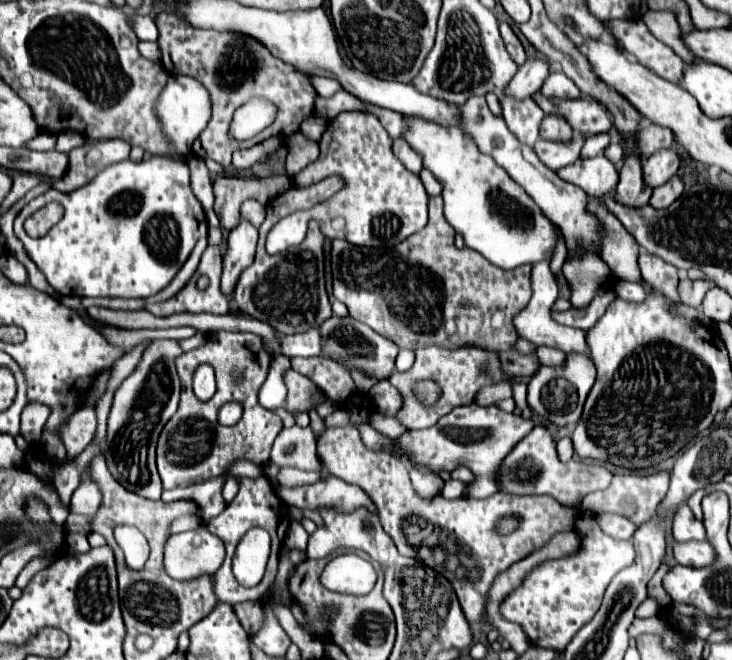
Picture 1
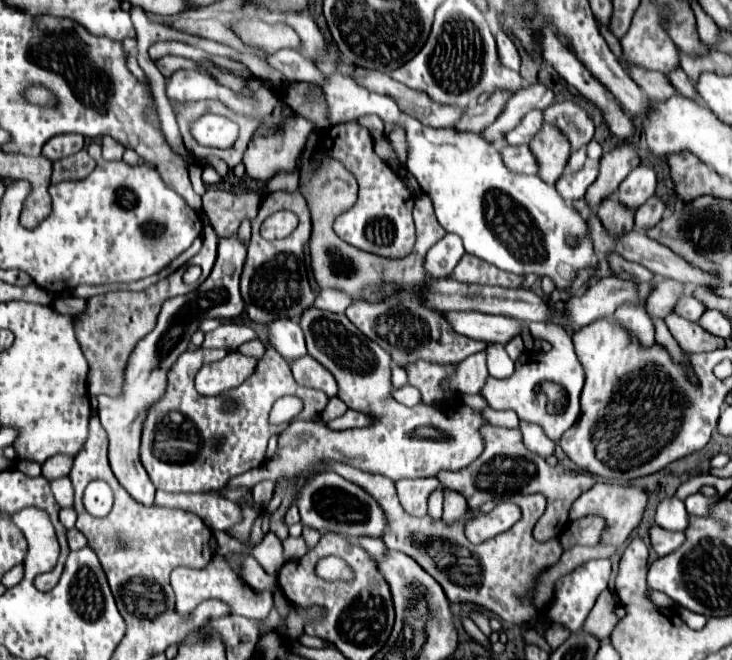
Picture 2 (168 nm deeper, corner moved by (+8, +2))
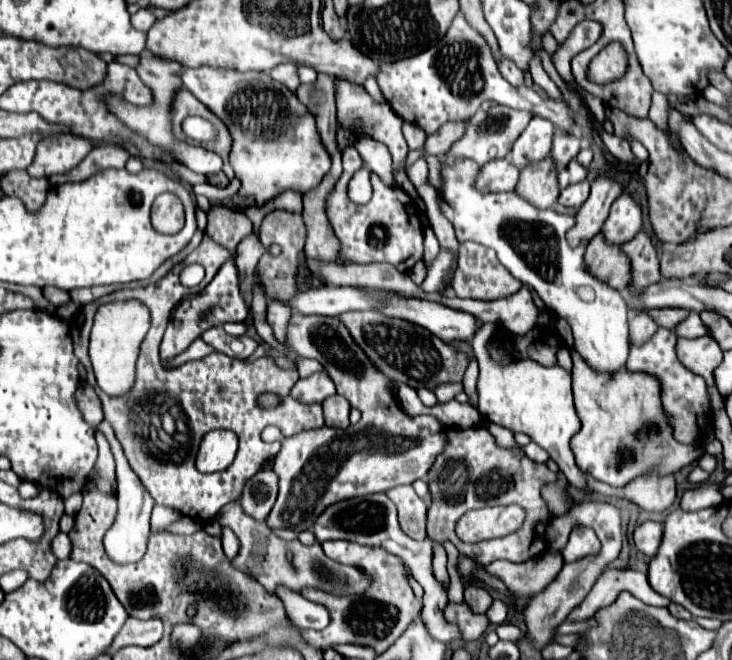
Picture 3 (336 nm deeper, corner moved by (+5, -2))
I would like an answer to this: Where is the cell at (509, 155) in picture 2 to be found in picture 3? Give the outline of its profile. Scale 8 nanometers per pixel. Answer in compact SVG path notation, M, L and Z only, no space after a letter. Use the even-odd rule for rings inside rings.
M494 159L486 165L482 165L480 169L480 177L478 177L478 189L482 191L514 191L518 185L518 177L520 177L520 169L504 159Z

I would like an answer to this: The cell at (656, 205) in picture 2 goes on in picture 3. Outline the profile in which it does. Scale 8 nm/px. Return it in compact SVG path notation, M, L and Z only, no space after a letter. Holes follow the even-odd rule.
M646 231L636 233L636 237L624 243L624 253L632 259L632 285L630 289L644 289L646 285L656 283L662 273L658 269L658 253L652 237Z

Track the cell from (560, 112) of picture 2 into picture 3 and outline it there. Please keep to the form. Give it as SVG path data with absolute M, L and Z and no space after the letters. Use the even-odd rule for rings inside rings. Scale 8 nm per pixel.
M554 133L554 145L552 145L552 159L556 161L556 167L562 169L568 165L582 147L582 135L574 133Z

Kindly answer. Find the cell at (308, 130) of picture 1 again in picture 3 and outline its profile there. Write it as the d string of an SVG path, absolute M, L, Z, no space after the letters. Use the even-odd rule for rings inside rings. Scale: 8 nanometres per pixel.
M198 67L186 69L180 77L184 89L216 113L234 137L240 137L232 137L230 163L242 181L242 197L252 197L254 203L262 205L284 189L306 193L328 173L330 157L318 137L314 117L292 91L274 81L268 73Z

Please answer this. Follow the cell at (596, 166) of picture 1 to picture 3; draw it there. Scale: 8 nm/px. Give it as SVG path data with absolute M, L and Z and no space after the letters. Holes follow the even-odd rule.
M584 179L576 185L570 185L566 189L560 191L560 197L558 197L558 203L564 205L564 207L580 207L586 199L588 199L588 193L590 193L590 181Z

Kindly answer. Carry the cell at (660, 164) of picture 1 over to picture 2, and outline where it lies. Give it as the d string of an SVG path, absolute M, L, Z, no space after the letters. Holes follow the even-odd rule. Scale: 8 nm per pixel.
M637 167L633 169L627 179L617 189L617 199L621 205L627 205L627 209L637 211L653 193L655 193L657 177L651 167Z

